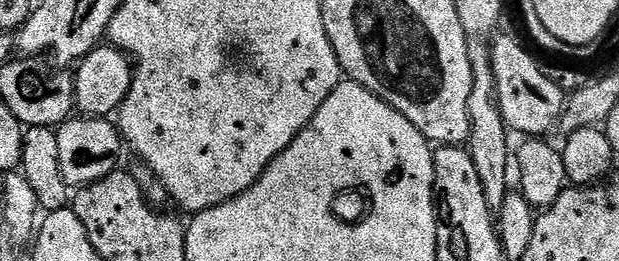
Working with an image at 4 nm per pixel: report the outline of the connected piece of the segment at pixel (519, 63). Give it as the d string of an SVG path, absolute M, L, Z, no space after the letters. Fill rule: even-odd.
M516 35L500 36L492 41L491 62L497 87L497 101L505 119L505 126L514 133L522 132L522 137L525 138L544 137L549 134L545 132L558 127L561 113L565 111L567 103L566 93L561 93L560 86L537 65L538 57L522 44Z

